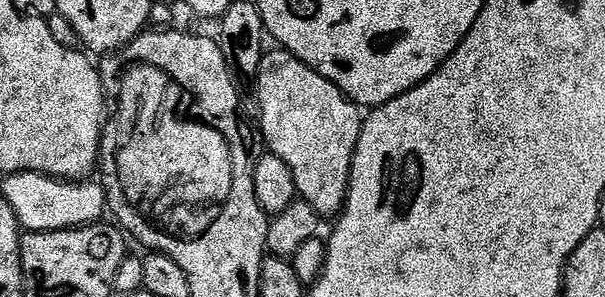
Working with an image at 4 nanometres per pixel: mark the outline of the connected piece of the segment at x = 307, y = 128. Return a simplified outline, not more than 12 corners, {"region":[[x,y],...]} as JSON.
{"region":[[282,47],[259,125],[320,218],[338,218],[365,120]]}

